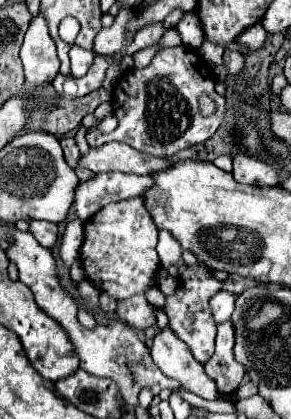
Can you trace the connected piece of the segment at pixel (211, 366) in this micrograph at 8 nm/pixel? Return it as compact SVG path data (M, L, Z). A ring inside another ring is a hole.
M225 321L223 325L217 325L215 353L203 367L205 373L215 381L219 395L233 395L239 389L239 383L245 375L245 367L237 363L233 355L233 343L235 343L233 323Z

